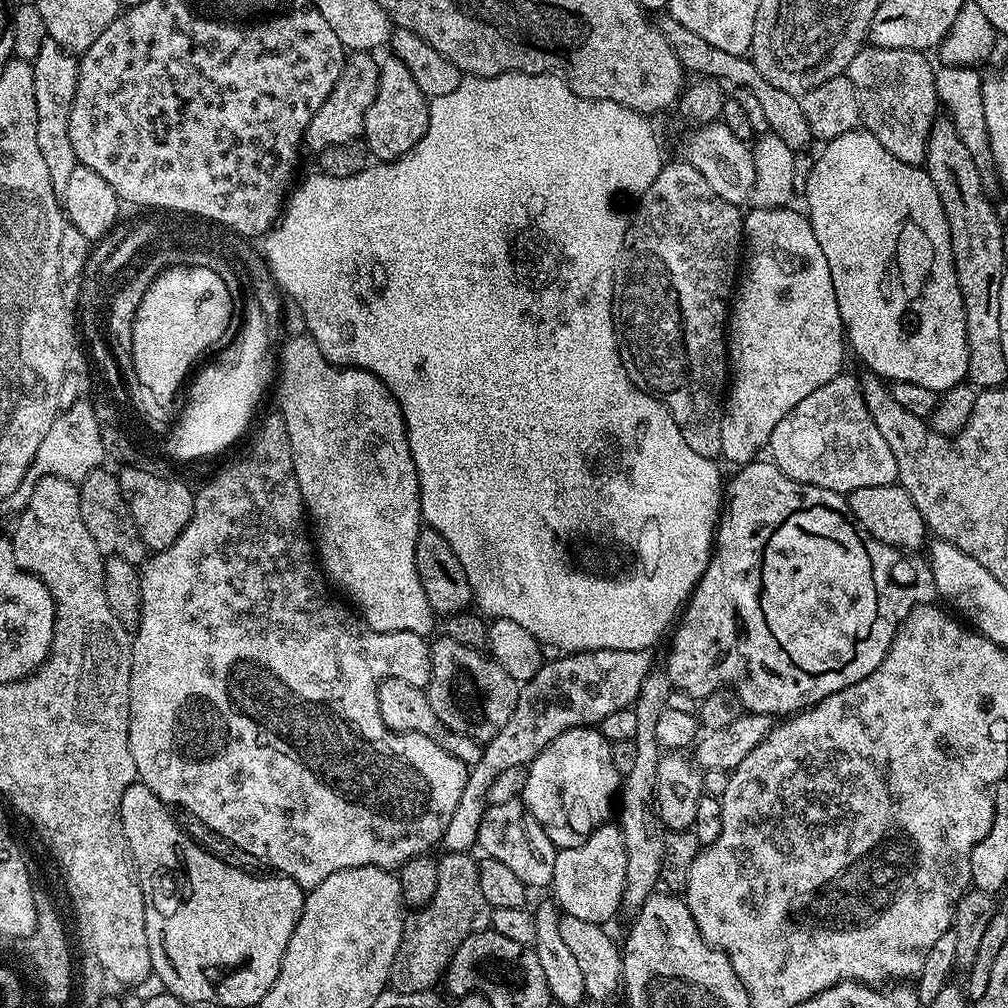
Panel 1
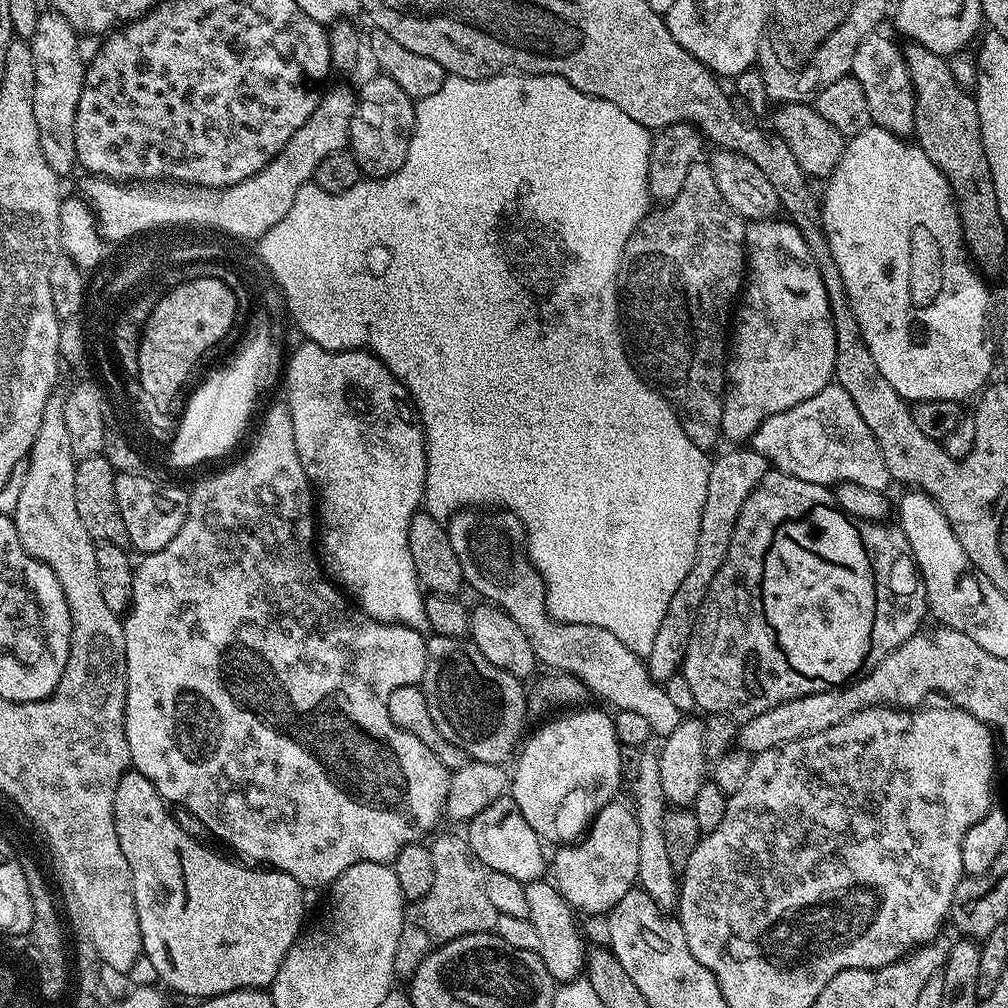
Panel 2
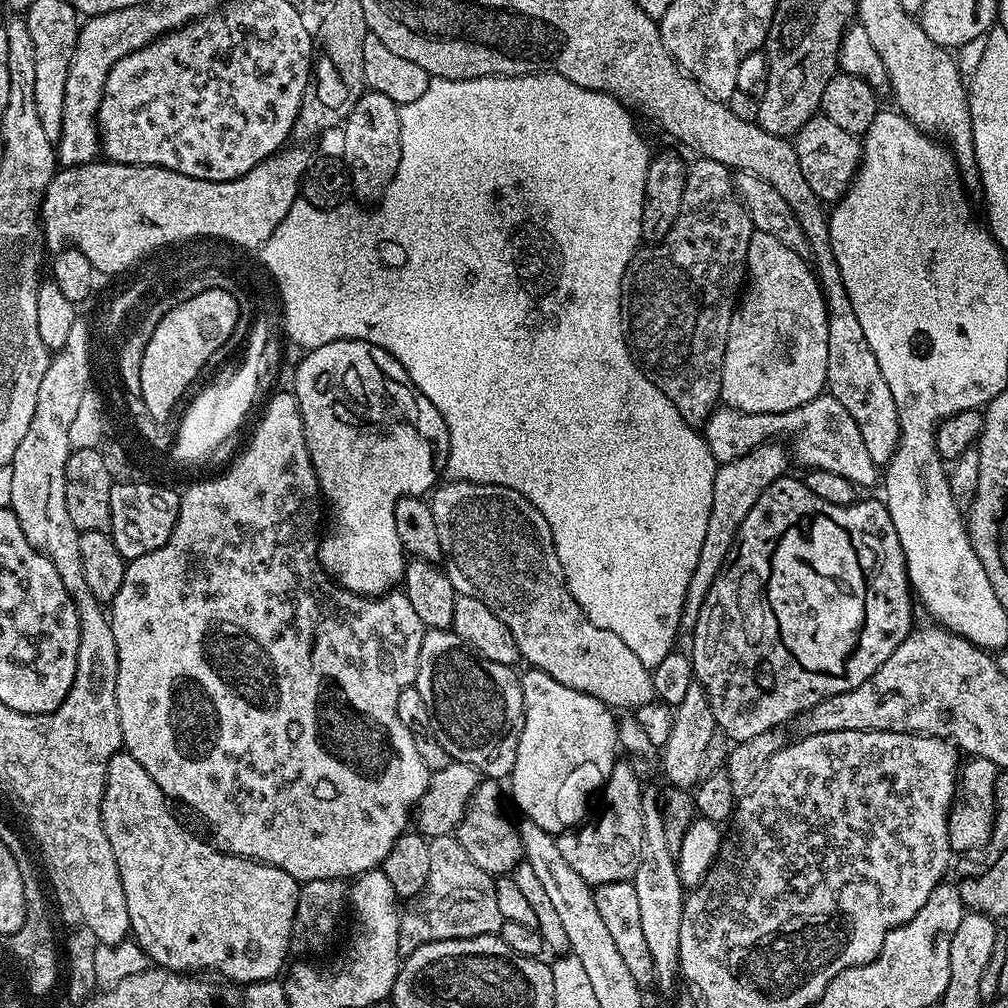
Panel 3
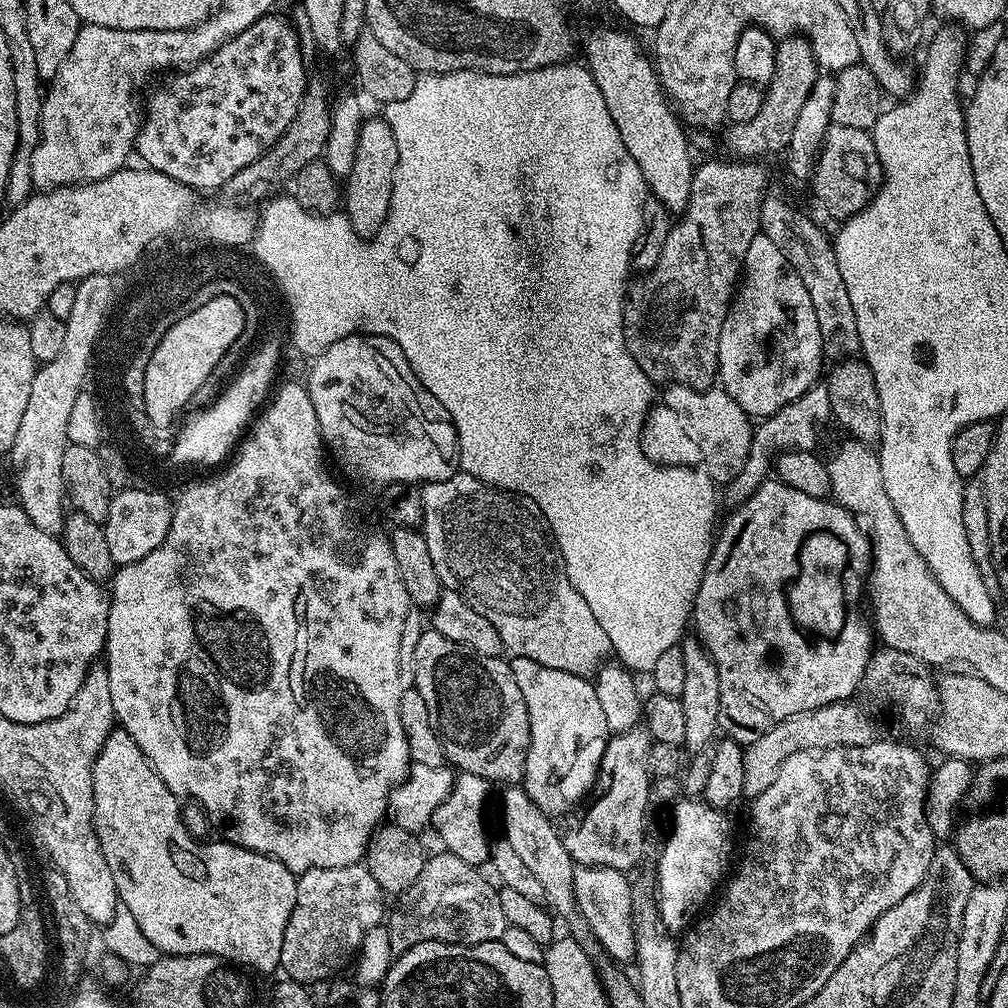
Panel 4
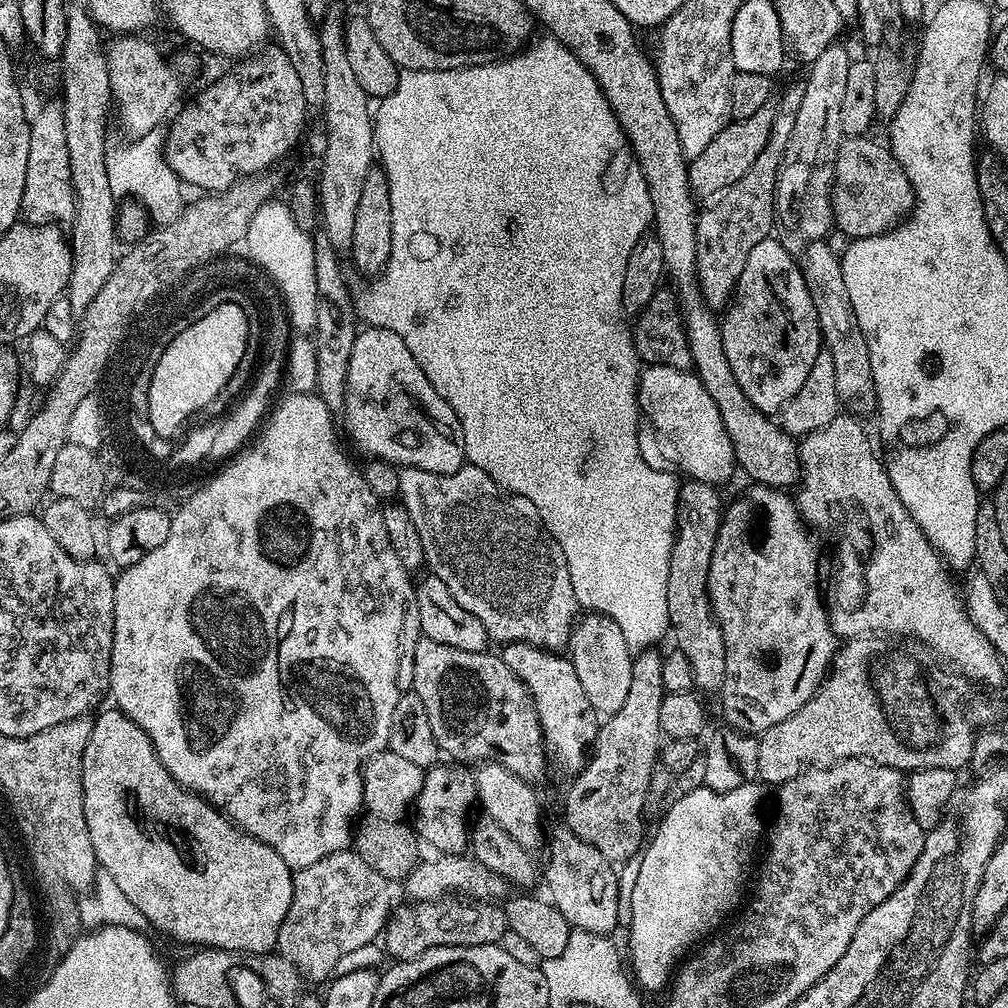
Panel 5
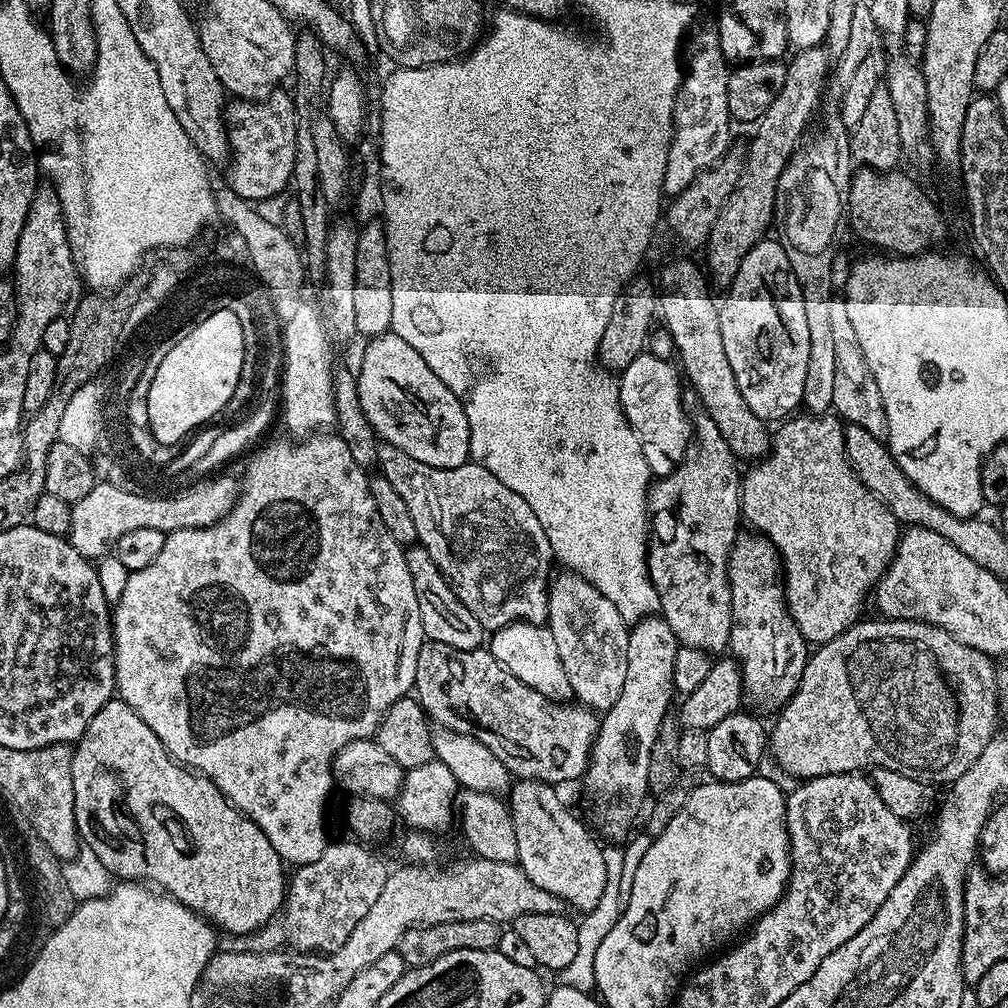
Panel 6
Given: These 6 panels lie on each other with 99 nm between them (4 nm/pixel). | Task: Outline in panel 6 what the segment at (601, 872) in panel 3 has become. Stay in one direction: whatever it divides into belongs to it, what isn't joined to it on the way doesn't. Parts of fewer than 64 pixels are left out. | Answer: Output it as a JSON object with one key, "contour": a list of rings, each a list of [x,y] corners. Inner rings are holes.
{"contour":[[[659,614],[646,616],[631,625],[626,649],[626,682],[618,702],[605,711],[599,721],[596,740],[592,743],[592,756],[582,777],[587,819],[605,841],[627,841],[636,815],[641,815],[640,803],[648,792],[650,779],[650,754],[658,738],[660,724],[669,715],[668,703],[674,697],[674,654],[678,654],[680,647],[681,644],[674,638],[674,630],[670,630]]]}

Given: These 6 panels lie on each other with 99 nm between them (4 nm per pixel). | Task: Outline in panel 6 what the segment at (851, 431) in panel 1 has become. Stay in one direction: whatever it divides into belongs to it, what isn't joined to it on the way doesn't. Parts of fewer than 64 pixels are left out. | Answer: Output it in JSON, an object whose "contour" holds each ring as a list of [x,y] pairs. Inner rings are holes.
{"contour":[[[645,350],[641,352],[630,366],[626,366],[624,372],[619,373],[620,405],[630,422],[630,426],[638,434],[638,438],[644,444],[644,456],[648,459],[648,467],[652,469],[653,477],[659,478],[665,475],[664,456],[671,462],[679,462],[689,455],[690,445],[694,440],[694,424],[688,420],[688,412],[684,409],[684,392],[680,389],[682,376],[675,363],[653,356]]]}

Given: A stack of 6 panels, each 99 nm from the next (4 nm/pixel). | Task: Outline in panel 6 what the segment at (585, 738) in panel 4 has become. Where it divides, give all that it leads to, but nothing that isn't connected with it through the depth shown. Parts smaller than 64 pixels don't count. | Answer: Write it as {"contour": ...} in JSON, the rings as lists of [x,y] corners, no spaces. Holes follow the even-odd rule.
{"contour":[[[517,622],[507,624],[505,628],[497,628],[490,636],[490,651],[502,667],[510,670],[510,674],[514,674],[518,682],[526,682],[530,690],[538,690],[538,694],[542,694],[548,700],[568,702],[573,699],[570,681],[566,678],[561,659],[558,658],[554,635],[544,624]]]}

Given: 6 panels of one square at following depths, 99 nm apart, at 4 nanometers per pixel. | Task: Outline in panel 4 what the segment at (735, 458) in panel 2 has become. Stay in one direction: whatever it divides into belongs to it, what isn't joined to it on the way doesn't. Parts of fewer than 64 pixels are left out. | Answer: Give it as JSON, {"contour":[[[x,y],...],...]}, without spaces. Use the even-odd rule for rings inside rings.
{"contour":[[[817,382],[814,386],[810,386],[806,394],[794,398],[794,402],[782,406],[782,410],[778,410],[772,416],[763,417],[755,425],[752,433],[752,445],[746,466],[742,466],[742,470],[738,470],[735,478],[723,489],[723,499],[725,496],[732,506],[745,504],[750,494],[754,494],[754,490],[758,490],[764,485],[764,481],[769,479],[774,468],[774,458],[790,451],[813,451],[817,447],[815,444],[820,436],[820,427],[831,420],[830,394],[828,385],[824,382]]]}

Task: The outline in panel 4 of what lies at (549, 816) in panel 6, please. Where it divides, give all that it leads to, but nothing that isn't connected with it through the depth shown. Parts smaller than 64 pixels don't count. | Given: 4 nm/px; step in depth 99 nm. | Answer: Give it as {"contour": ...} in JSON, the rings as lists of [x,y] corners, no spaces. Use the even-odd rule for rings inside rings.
{"contour":[[[576,866],[572,869],[577,913],[588,919],[589,930],[610,955],[632,962],[636,958],[636,929],[634,908],[632,912],[632,884],[628,879],[625,873],[613,868]]]}

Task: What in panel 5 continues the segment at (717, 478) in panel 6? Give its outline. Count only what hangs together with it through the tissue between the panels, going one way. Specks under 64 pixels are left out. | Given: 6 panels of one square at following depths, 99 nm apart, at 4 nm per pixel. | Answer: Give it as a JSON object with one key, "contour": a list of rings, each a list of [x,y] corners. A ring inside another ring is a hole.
{"contour":[[[688,482],[681,487],[676,505],[676,541],[670,554],[670,574],[666,582],[668,627],[671,639],[676,639],[675,651],[686,654],[687,660],[690,661],[690,670],[694,670],[693,685],[701,693],[712,692],[712,694],[719,693],[726,678],[726,642],[722,642],[722,630],[714,618],[708,597],[710,558],[714,558],[714,546],[722,515],[722,503],[720,504],[720,496],[716,492],[719,491],[713,485],[699,482]]]}

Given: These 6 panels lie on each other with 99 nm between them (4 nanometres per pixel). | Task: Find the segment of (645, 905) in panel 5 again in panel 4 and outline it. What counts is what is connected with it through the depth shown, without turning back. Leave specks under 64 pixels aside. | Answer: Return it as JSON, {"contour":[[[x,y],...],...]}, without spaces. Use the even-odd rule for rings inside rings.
{"contour":[[[684,798],[675,805],[672,833],[660,852],[660,865],[656,868],[660,879],[658,916],[663,927],[672,934],[683,933],[701,915],[713,895],[712,888],[721,887],[729,871],[728,859],[732,856],[732,824],[724,817],[727,815],[721,809],[696,800]]]}

